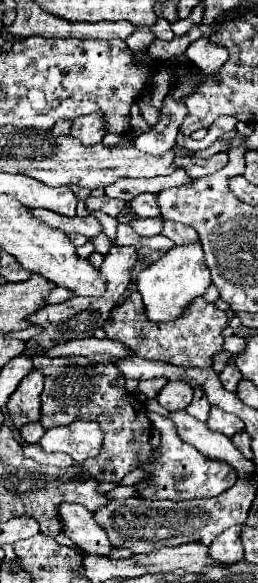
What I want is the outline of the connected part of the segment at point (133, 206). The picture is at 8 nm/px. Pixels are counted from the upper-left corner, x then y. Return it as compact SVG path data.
M140 194L128 206L132 210L132 218L154 218L154 216L160 216L160 210L158 210L154 194Z

